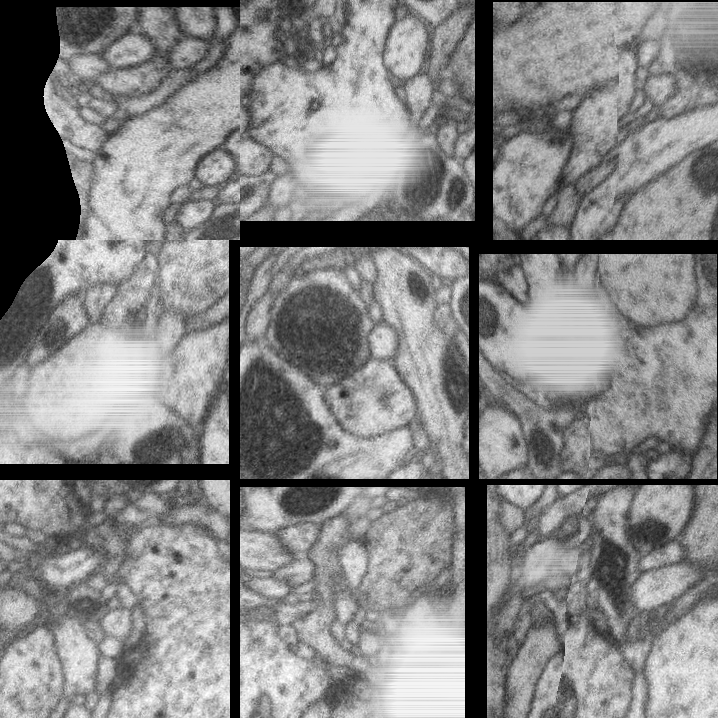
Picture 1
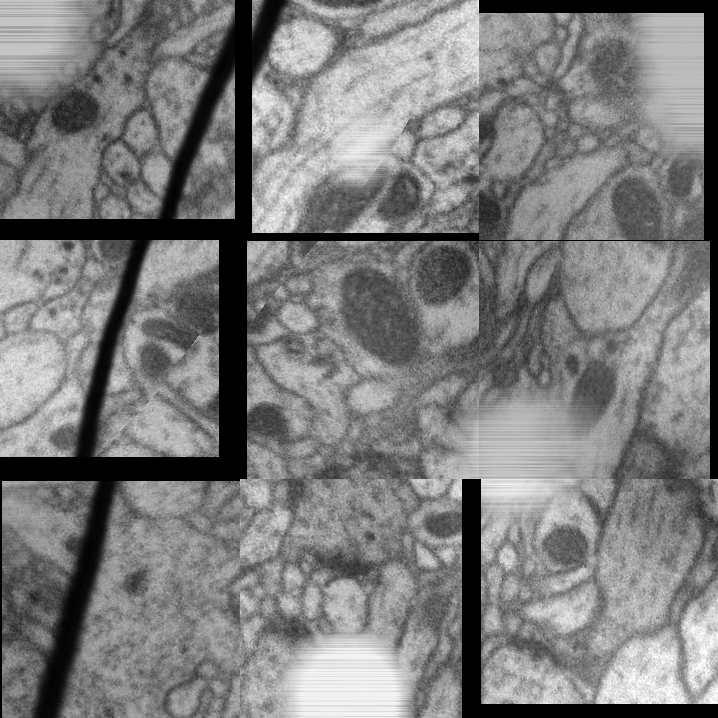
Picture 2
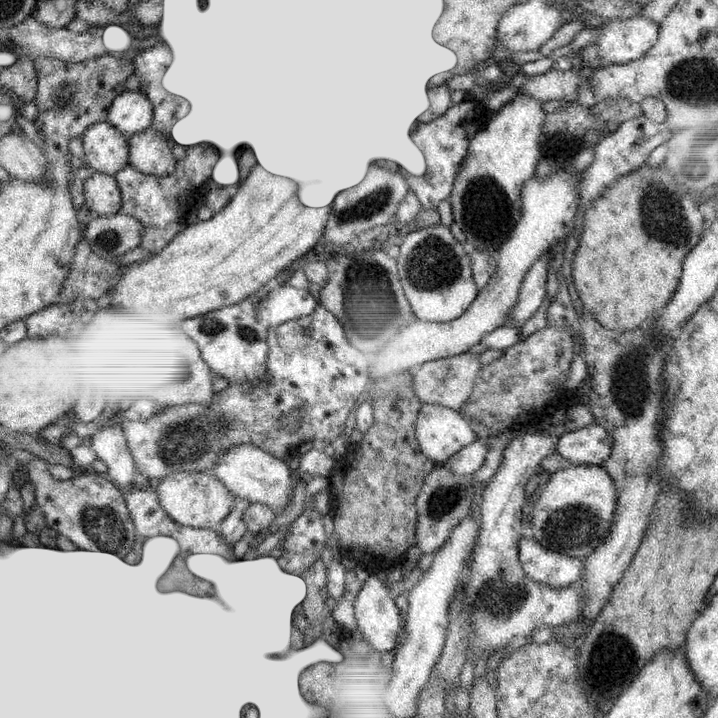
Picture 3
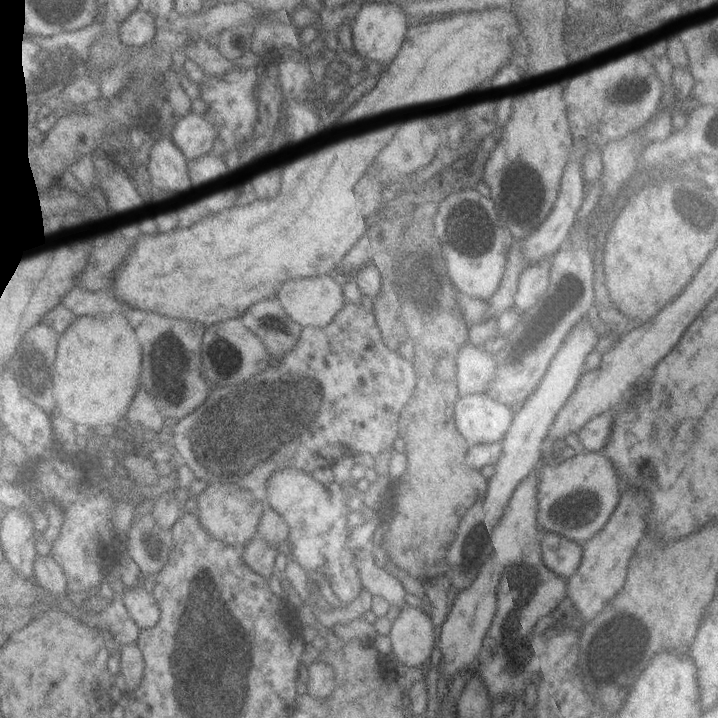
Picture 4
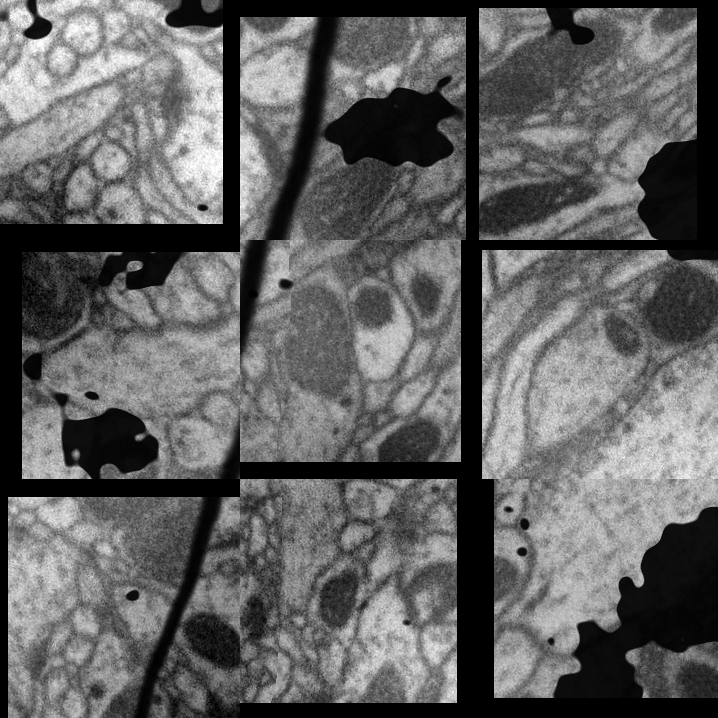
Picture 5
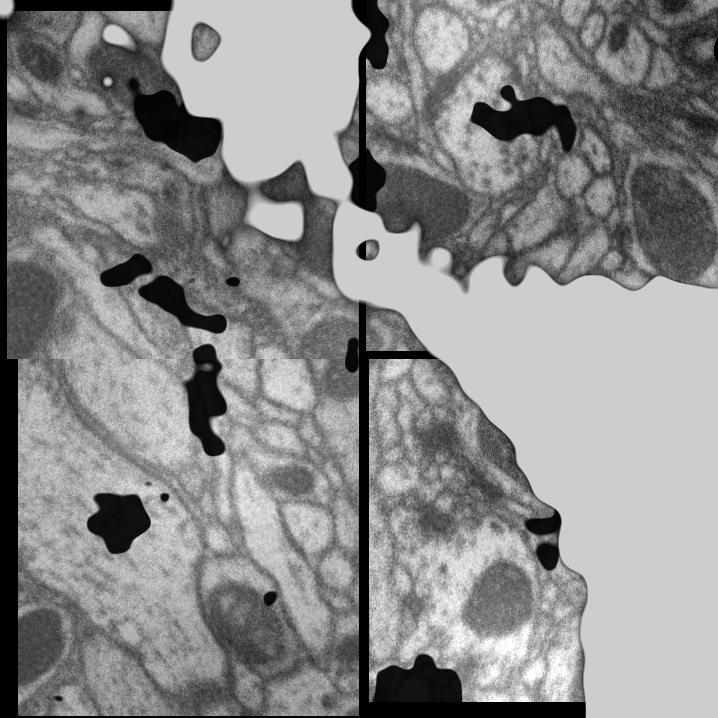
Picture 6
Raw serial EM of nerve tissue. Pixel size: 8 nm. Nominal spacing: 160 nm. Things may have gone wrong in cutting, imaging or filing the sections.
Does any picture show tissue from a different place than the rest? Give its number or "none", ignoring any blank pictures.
none

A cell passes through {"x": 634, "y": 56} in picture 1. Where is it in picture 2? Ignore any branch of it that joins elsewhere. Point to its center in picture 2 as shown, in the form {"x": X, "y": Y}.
{"x": 518, "y": 134}

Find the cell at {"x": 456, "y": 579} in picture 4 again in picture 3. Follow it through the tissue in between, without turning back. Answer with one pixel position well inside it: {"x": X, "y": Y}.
{"x": 447, "y": 496}

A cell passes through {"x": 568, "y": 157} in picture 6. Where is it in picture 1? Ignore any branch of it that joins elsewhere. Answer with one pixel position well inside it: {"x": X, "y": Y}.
{"x": 253, "y": 158}

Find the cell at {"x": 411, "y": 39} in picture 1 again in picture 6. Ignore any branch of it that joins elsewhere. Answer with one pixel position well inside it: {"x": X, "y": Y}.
{"x": 388, "y": 100}

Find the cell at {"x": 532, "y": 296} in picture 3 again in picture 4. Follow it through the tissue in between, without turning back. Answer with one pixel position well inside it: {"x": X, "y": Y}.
{"x": 535, "y": 283}

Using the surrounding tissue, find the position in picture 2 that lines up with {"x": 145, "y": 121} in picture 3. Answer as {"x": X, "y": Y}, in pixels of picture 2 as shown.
{"x": 151, "y": 145}

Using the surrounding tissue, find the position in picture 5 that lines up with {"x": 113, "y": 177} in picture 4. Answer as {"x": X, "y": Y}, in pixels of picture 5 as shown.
{"x": 26, "y": 199}

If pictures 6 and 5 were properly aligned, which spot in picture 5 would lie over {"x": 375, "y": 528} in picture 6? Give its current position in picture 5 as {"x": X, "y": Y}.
{"x": 296, "y": 526}

